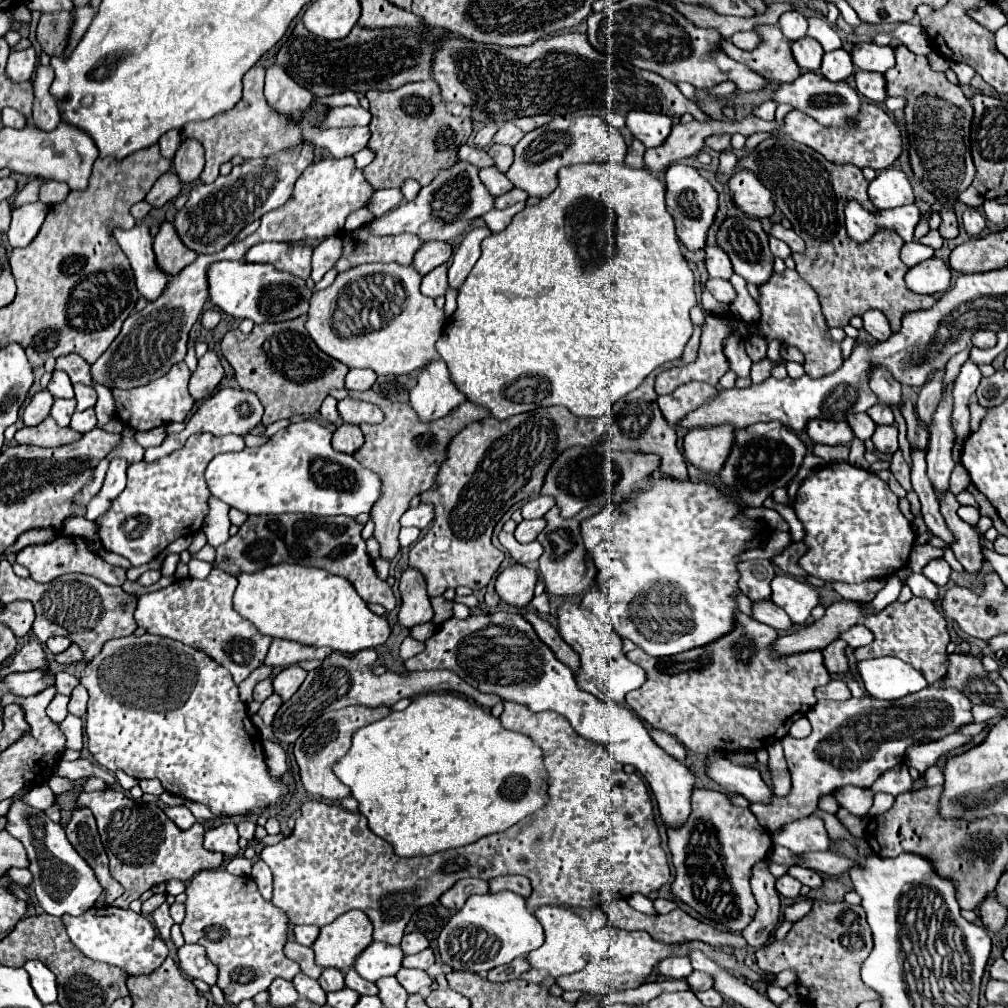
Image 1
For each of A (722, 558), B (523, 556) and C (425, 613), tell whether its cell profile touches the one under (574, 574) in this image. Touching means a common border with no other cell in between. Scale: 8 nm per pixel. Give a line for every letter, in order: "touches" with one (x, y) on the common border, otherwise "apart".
A: touches (583, 540)
B: touches (543, 550)
C: apart

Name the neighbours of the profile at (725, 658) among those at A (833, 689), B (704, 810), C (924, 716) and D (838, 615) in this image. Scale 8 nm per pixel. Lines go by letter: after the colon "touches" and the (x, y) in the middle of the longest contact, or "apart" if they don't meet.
A: touches (820, 686)
B: apart
C: touches (811, 707)
D: touches (790, 653)

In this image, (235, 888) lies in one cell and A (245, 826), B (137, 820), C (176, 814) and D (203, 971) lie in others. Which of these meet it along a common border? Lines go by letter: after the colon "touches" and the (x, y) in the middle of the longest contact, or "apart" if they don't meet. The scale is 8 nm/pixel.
A: apart
B: touches (201, 870)
C: apart
D: touches (207, 957)

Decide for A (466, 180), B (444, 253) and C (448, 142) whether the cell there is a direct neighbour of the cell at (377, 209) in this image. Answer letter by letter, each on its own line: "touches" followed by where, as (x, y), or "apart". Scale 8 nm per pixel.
A: touches (390, 209)
B: apart
C: touches (387, 188)

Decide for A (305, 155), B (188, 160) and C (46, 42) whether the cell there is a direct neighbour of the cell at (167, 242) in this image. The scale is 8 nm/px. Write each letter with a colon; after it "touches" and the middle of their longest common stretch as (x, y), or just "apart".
A: touches (181, 239)
B: apart
C: apart

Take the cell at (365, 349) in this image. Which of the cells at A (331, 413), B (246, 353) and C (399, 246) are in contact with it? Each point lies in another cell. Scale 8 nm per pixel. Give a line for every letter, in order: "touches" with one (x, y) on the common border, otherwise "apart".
A: apart
B: touches (319, 347)
C: touches (374, 262)

